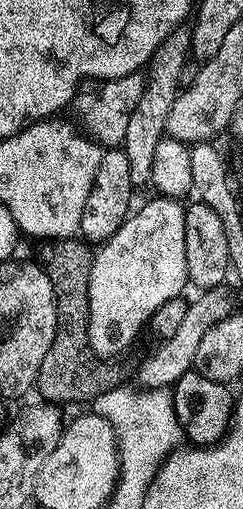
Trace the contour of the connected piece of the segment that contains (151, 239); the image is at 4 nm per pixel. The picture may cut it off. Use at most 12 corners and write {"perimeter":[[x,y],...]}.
{"perimeter":[[138,205],[91,261],[87,342],[119,355],[188,287],[185,207]]}

